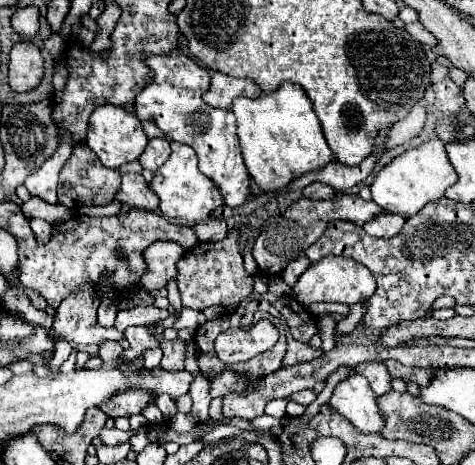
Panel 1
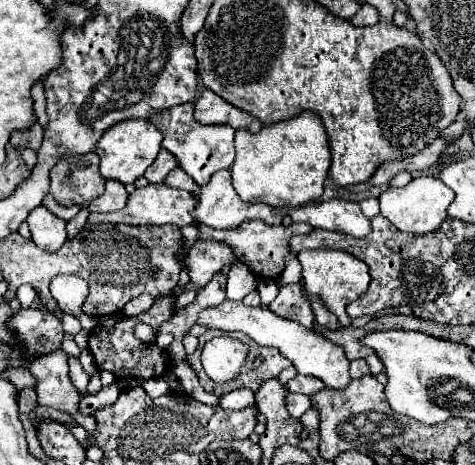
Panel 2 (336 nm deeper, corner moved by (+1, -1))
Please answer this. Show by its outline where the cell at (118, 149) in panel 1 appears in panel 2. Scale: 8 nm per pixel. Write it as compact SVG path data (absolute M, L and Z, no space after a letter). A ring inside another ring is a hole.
M124 120L122 124L108 128L96 144L96 154L100 156L100 174L122 184L136 182L158 156L162 148L162 138L162 132L150 120Z

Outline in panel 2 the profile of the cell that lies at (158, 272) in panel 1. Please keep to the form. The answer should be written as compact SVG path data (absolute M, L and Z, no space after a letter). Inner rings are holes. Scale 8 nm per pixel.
M196 242L186 254L186 264L190 268L188 276L196 286L206 286L214 274L224 272L234 262L242 262L234 250L224 242Z

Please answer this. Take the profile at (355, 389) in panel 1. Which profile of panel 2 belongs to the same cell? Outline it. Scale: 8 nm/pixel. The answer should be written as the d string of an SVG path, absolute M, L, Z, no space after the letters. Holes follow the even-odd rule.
M224 300L218 306L210 306L204 308L198 314L196 324L206 326L208 330L222 330L222 332L244 332L248 334L254 342L258 342L260 346L276 346L280 348L280 352L296 366L296 370L300 374L306 376L316 376L320 378L328 388L344 388L350 382L350 362L346 360L342 348L338 348L336 344L330 344L328 340L322 340L322 336L314 336L312 328L304 328L294 320L282 320L280 316L274 316L268 308L252 308L246 306L244 302L232 302L232 300Z

